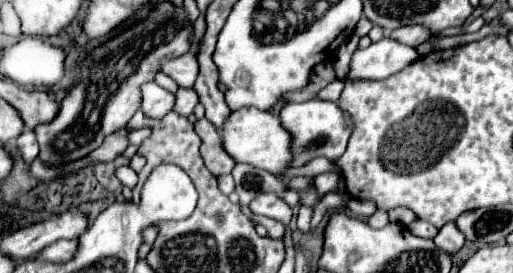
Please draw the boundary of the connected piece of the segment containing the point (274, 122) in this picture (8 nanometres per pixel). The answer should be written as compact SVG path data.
M244 107L234 111L222 129L222 141L224 141L224 149L232 155L234 161L260 167L270 173L284 173L294 159L292 135L290 131L284 129L280 117L276 117L270 111L260 111L256 107Z

